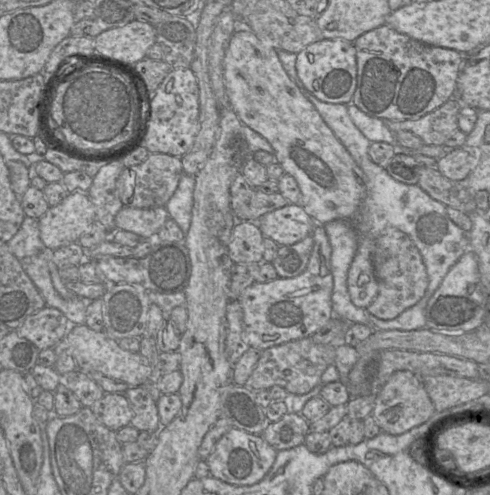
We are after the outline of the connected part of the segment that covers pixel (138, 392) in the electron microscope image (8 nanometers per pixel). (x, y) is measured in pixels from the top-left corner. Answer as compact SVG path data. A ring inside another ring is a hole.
M138 386L129 387L124 394L133 412L130 425L139 432L148 431L158 433L161 426L157 402L153 400L149 392L143 386Z

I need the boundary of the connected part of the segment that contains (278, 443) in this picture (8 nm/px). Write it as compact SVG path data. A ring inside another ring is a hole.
M286 413L278 421L269 423L261 436L277 452L287 450L304 444L309 424L300 413Z

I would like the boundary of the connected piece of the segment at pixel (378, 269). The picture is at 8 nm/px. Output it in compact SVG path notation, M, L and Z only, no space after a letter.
M396 228L384 230L375 239L372 263L378 283L378 293L366 308L369 313L382 320L391 320L422 299L429 279L421 254L406 233Z

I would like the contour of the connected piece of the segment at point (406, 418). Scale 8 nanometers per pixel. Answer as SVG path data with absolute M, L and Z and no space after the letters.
M400 370L394 372L386 383L376 390L371 415L382 432L400 435L426 422L435 412L434 405L420 378L410 371Z

